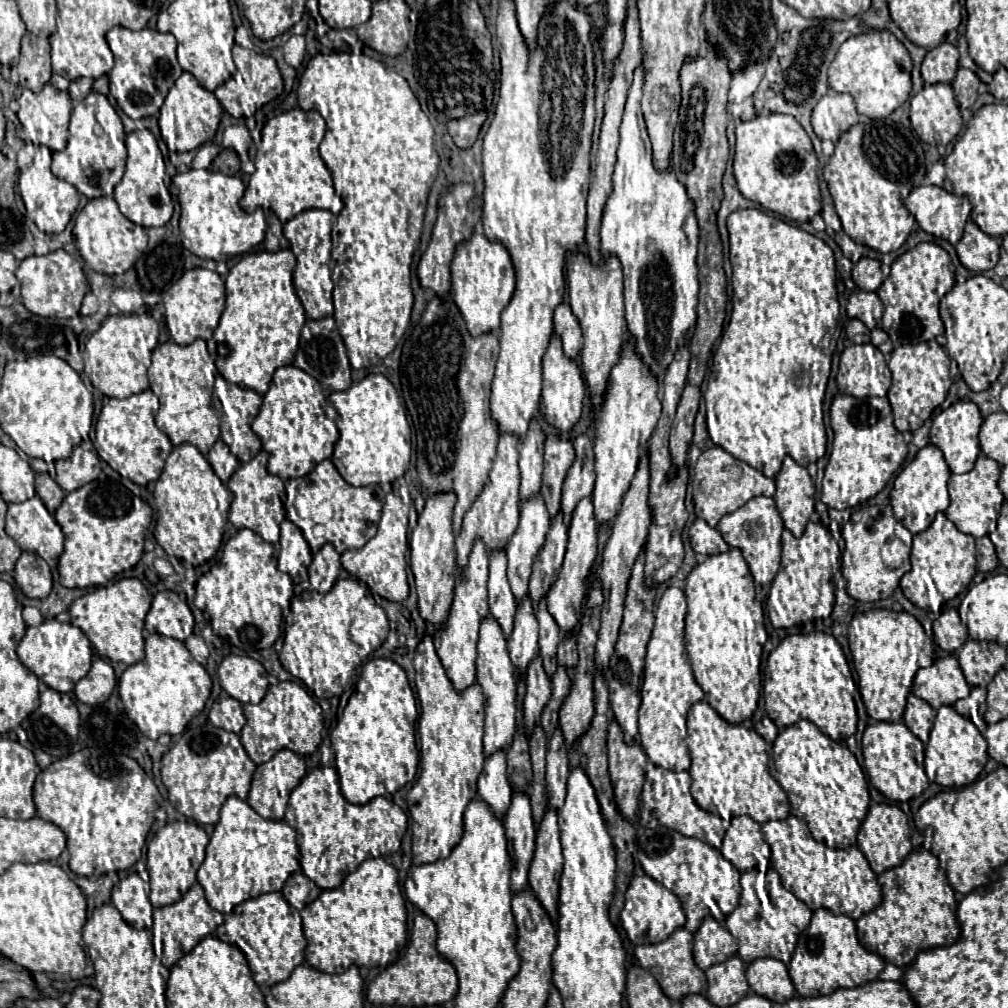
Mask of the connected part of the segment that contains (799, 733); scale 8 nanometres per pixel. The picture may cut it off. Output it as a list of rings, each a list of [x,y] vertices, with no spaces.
[[[798,721],[776,737],[772,758],[776,769],[773,776],[790,799],[792,815],[808,823],[812,837],[828,847],[854,845],[870,795],[866,777],[850,749],[832,741],[814,723]]]

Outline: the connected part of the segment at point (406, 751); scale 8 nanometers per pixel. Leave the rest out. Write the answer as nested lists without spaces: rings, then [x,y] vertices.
[[[370,659],[360,673],[356,691],[332,731],[336,771],[342,795],[356,805],[394,793],[416,777],[419,751],[416,745],[418,709],[406,673],[390,659]]]

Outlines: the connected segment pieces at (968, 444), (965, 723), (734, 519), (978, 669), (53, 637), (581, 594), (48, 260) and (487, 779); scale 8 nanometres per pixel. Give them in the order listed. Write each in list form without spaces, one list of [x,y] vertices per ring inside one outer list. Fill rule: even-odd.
[[[960,399],[934,417],[932,427],[930,427],[930,443],[936,445],[944,453],[944,459],[952,473],[966,473],[966,471],[974,469],[976,457],[980,455],[978,433],[980,433],[982,421],[984,419],[982,419],[978,407],[970,399]]]
[[[944,705],[938,709],[938,715],[934,719],[934,727],[930,731],[930,741],[924,749],[924,769],[930,781],[942,785],[942,787],[964,787],[970,785],[980,771],[984,769],[988,761],[988,743],[976,729],[976,725],[958,715],[954,707]]]
[[[764,495],[752,497],[748,503],[738,507],[736,511],[724,515],[718,523],[718,529],[730,547],[740,547],[756,585],[772,583],[774,575],[780,569],[780,551],[782,551],[780,535],[784,531],[784,523],[774,505],[774,499]]]
[[[968,639],[956,653],[968,685],[986,687],[994,675],[1004,667],[1006,649],[996,641]]]
[[[56,619],[44,621],[40,627],[28,627],[16,653],[18,659],[38,679],[42,679],[50,689],[56,689],[60,693],[70,693],[74,689],[74,683],[78,683],[78,679],[86,675],[92,663],[92,647],[86,635],[78,627],[70,623],[60,623]]]
[[[584,497],[578,501],[578,505],[572,513],[566,555],[564,555],[564,561],[562,561],[558,573],[556,573],[556,581],[552,583],[552,587],[546,595],[548,611],[554,615],[556,623],[560,625],[562,635],[566,635],[566,631],[572,631],[574,625],[578,625],[578,619],[582,617],[582,601],[586,597],[586,579],[590,575],[596,553],[598,553],[598,525],[594,519],[594,505],[592,505],[590,497]]]
[[[64,249],[52,251],[44,257],[28,257],[16,269],[16,277],[22,283],[22,303],[28,311],[42,317],[74,317],[80,311],[80,303],[88,291],[82,265]]]
[[[500,749],[486,757],[484,769],[478,777],[478,795],[498,811],[498,815],[504,817],[506,807],[510,805],[512,787],[506,777],[506,751]]]

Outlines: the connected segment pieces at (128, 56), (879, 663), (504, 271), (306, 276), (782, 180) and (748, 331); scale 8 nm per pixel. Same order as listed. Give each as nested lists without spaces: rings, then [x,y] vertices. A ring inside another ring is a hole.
[[[112,27],[106,33],[108,45],[114,53],[114,69],[110,71],[110,93],[120,109],[132,119],[144,119],[156,115],[168,95],[170,87],[182,75],[182,67],[176,61],[176,37],[172,33],[160,33],[156,29],[130,31],[126,27]]]
[[[870,609],[854,615],[847,637],[852,663],[858,673],[858,689],[868,715],[878,721],[900,721],[916,671],[933,663],[931,654],[924,652],[933,651],[934,647],[926,643],[929,640],[922,625],[906,611]]]
[[[482,233],[458,243],[452,259],[452,295],[466,319],[470,335],[482,335],[500,327],[500,313],[514,293],[514,265],[508,249],[500,241],[490,241]]]
[[[306,209],[292,217],[284,225],[284,237],[290,241],[290,249],[298,259],[294,269],[294,289],[300,297],[304,311],[310,319],[324,319],[334,313],[332,291],[334,283],[331,279],[331,231],[335,216],[324,209]]]
[[[770,113],[736,125],[734,177],[740,193],[792,221],[810,221],[822,209],[818,157],[804,127],[792,117]]]
[[[740,209],[730,213],[728,217],[728,233],[730,233],[730,263],[734,269],[732,275],[732,315],[730,323],[722,333],[720,345],[714,353],[714,365],[712,365],[712,375],[708,379],[708,389],[704,393],[706,399],[706,424],[709,436],[712,441],[732,453],[736,459],[742,459],[750,463],[752,467],[758,467],[766,477],[776,477],[780,471],[782,459],[790,455],[796,463],[802,463],[804,467],[808,463],[815,463],[826,453],[826,429],[824,429],[824,419],[822,419],[822,399],[826,391],[826,381],[830,376],[832,353],[836,347],[836,337],[840,335],[838,331],[838,317],[840,317],[840,305],[838,295],[836,295],[836,265],[834,265],[834,251],[816,235],[802,231],[798,227],[788,225],[786,221],[772,217],[760,209]]]

